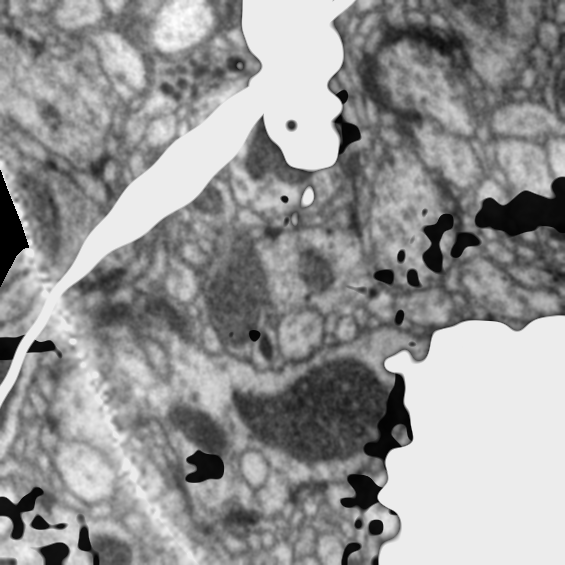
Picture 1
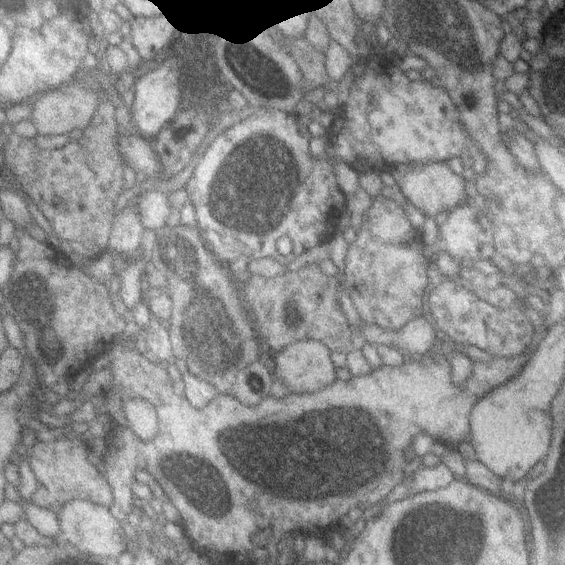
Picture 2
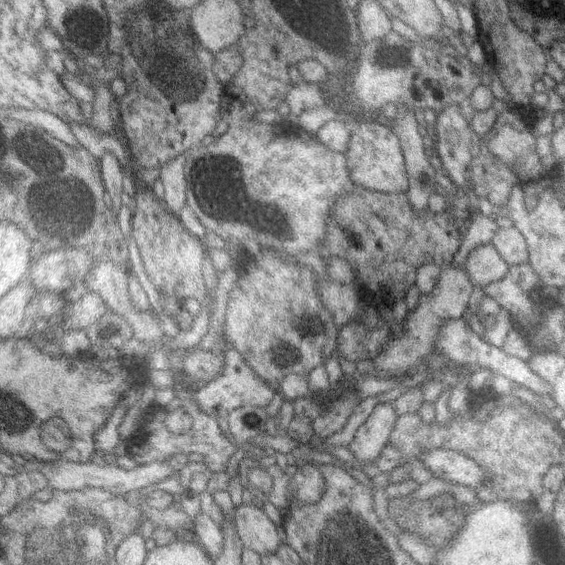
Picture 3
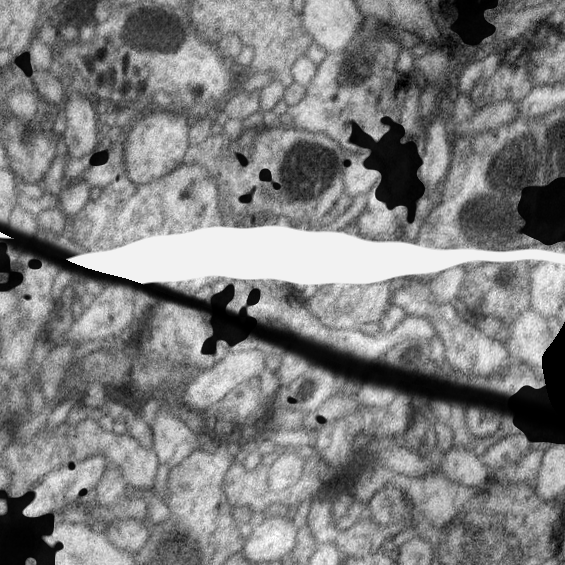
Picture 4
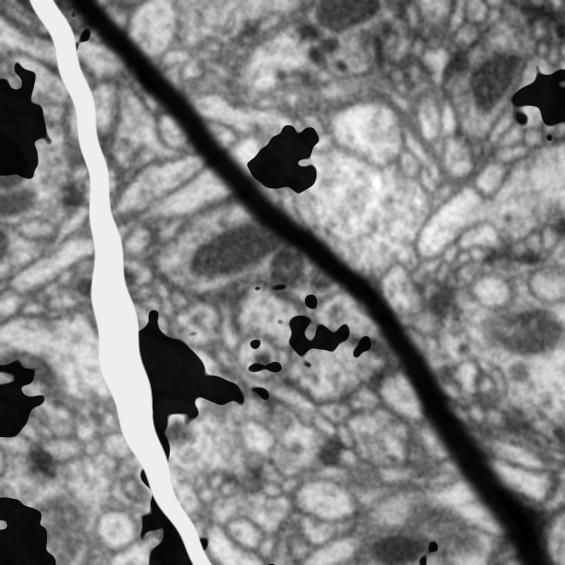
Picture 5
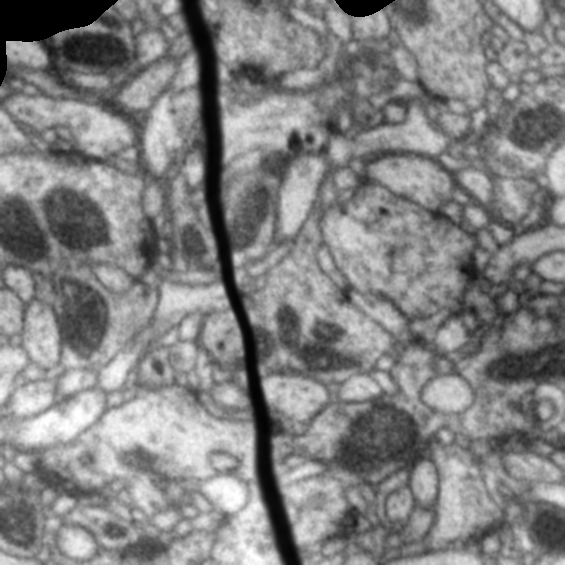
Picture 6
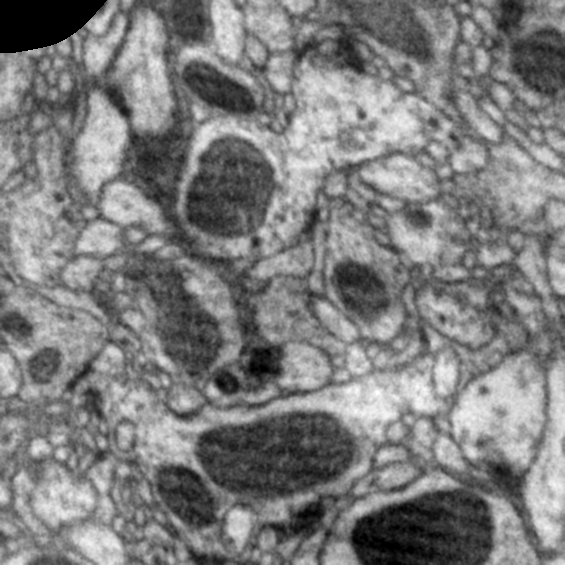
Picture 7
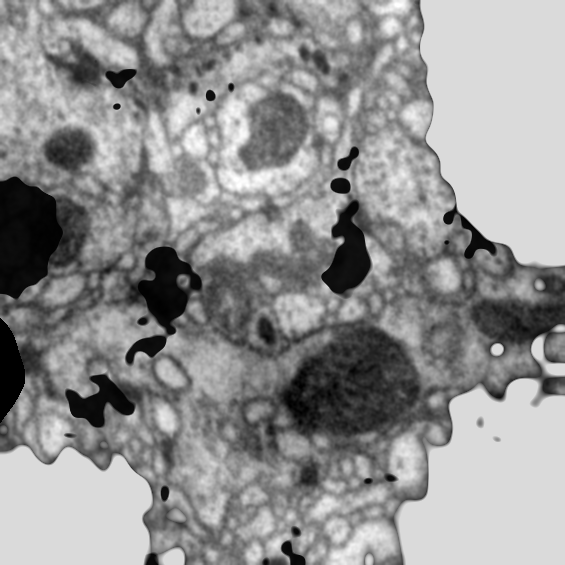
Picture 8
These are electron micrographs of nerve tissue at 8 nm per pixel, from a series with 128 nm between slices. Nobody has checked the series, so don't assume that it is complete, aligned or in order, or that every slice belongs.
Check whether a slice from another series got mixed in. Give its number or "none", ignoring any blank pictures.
none

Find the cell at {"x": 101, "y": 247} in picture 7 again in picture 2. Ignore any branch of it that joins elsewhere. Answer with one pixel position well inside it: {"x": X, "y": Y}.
{"x": 153, "y": 209}

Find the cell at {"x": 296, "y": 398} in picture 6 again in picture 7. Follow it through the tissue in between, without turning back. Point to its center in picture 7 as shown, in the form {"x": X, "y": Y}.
{"x": 305, "y": 369}

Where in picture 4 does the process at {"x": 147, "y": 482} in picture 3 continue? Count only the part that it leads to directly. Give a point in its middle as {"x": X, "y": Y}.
{"x": 469, "y": 471}

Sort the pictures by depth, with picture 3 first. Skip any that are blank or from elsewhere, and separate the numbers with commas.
3, 4, 5, 6, 8, 1, 2, 7

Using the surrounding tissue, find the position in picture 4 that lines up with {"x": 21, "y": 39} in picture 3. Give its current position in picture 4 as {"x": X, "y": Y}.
{"x": 518, "y": 23}

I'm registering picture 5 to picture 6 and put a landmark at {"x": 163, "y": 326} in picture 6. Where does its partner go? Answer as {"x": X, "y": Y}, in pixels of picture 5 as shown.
{"x": 69, "y": 258}

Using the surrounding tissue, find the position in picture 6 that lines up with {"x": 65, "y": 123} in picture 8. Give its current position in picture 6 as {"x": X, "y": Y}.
{"x": 57, "y": 202}

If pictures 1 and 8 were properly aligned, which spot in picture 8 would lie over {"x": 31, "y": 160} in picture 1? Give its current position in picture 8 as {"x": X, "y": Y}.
{"x": 61, "y": 184}

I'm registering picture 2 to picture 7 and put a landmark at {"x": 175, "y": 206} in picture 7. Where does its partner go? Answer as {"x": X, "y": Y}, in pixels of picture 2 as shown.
{"x": 195, "y": 189}

